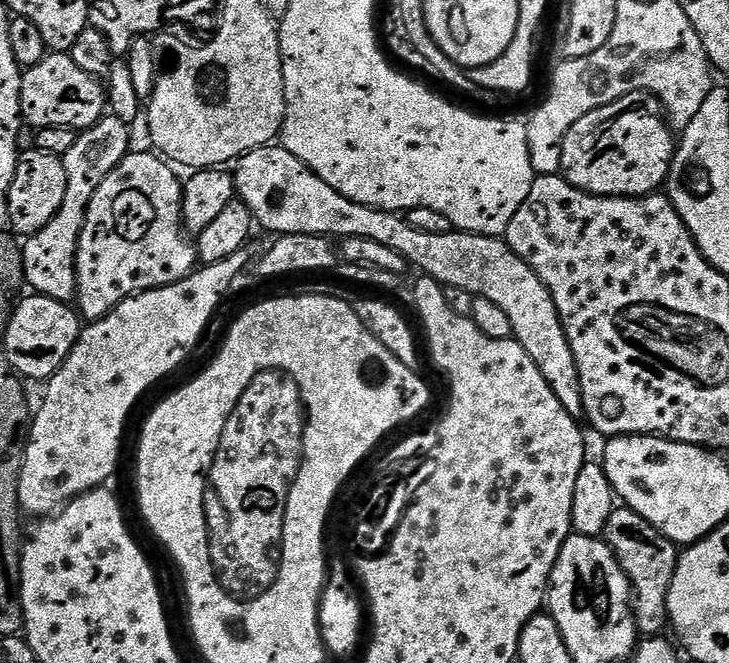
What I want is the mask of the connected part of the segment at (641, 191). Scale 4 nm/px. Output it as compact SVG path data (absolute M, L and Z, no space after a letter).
M631 92L574 122L562 146L560 172L575 188L591 196L650 196L665 187L672 160L676 156L677 141L670 127L664 106L651 92Z

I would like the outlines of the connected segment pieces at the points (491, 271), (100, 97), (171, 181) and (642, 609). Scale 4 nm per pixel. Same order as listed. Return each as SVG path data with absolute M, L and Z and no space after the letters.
M278 144L264 145L242 156L235 165L234 175L239 199L251 210L255 223L271 234L312 233L330 238L370 238L382 246L390 246L390 250L398 250L413 269L420 268L416 270L434 278L445 288L458 286L458 290L470 290L474 297L490 298L490 302L496 303L506 313L512 339L520 343L530 358L534 358L534 366L542 370L542 378L546 378L546 386L554 390L554 398L562 402L576 421L585 419L578 362L574 350L570 350L558 306L554 306L554 298L550 290L546 290L542 278L538 278L532 267L510 250L507 240L459 230L446 234L418 230L399 213L362 206L339 194Z
M49 51L42 58L42 62L32 68L23 69L20 78L20 114L23 123L33 124L33 129L83 130L98 123L108 107L105 85L86 70L81 70L78 62L74 62L67 51Z
M129 151L128 155L122 158L122 162L118 162L118 166L114 166L114 170L110 170L110 174L106 174L106 178L102 182L102 186L98 186L98 190L94 190L94 198L90 198L90 206L86 214L86 222L82 226L82 234L78 242L78 250L76 251L76 294L75 303L78 305L78 312L85 321L91 322L103 318L108 312L114 310L119 303L131 296L136 296L140 292L152 291L155 288L170 286L172 283L178 283L182 279L186 279L198 264L197 245L186 235L184 222L184 186L181 177L176 177L177 169L173 167L167 159L161 158L155 151L136 152Z
M617 506L610 514L610 522L606 526L603 539L612 548L618 558L628 581L632 583L636 627L645 637L658 636L670 624L668 595L674 582L676 562L678 559L677 545L666 538L642 514L638 514L627 506Z

